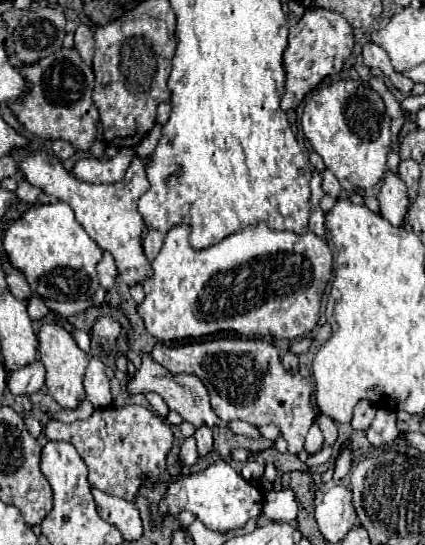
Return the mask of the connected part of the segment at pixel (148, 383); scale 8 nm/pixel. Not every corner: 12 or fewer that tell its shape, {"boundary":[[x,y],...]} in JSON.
{"boundary":[[143,355],[127,393],[159,393],[195,429],[215,427],[205,385]]}

